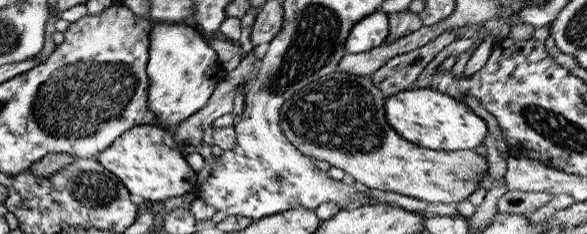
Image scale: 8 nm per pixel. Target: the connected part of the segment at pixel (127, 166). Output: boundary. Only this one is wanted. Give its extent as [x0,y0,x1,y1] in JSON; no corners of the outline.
[98,125,197,201]

